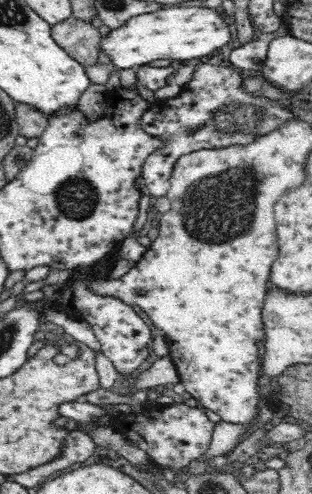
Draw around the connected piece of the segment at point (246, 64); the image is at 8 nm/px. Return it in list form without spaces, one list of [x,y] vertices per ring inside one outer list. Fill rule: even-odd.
[[[260,34],[257,39],[251,38],[244,44],[231,49],[227,61],[229,65],[239,69],[258,70],[266,57],[268,43],[271,41],[270,34]]]

